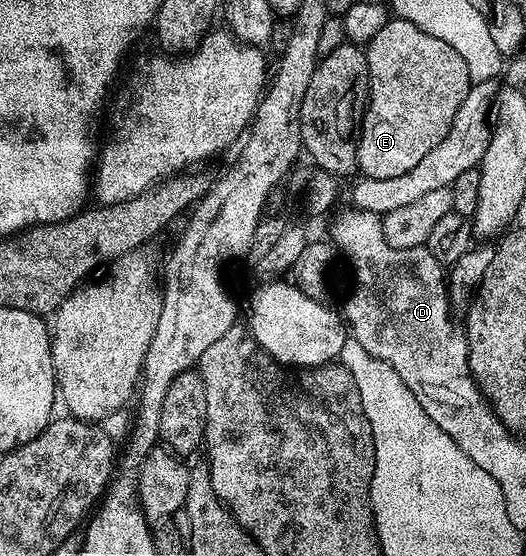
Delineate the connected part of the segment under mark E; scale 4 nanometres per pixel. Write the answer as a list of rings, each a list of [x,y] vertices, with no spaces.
[[[390,18],[378,34],[366,46],[368,54],[368,102],[364,105],[364,118],[360,122],[360,141],[356,144],[356,163],[359,171],[370,178],[398,178],[430,150],[446,138],[450,126],[454,122],[454,114],[458,114],[458,106],[466,98],[473,82],[468,73],[466,62],[462,62],[462,54],[454,50],[454,46],[446,46],[442,38],[434,38],[434,34],[426,34],[414,22]]]

